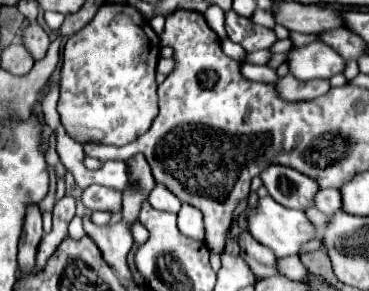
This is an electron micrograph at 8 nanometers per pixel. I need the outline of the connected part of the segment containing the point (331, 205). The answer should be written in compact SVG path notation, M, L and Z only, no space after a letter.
M320 189L316 195L316 207L326 215L334 215L334 211L342 211L340 191L338 189Z

